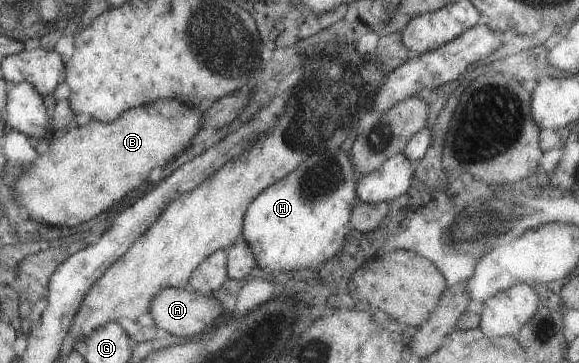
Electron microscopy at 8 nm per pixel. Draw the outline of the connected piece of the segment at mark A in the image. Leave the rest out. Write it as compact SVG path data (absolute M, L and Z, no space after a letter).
M164 288L160 289L152 301L150 301L150 315L158 329L164 329L166 333L194 337L202 333L206 327L212 325L212 321L224 311L224 307L214 299L212 295L200 295L200 293L189 292L185 288Z

